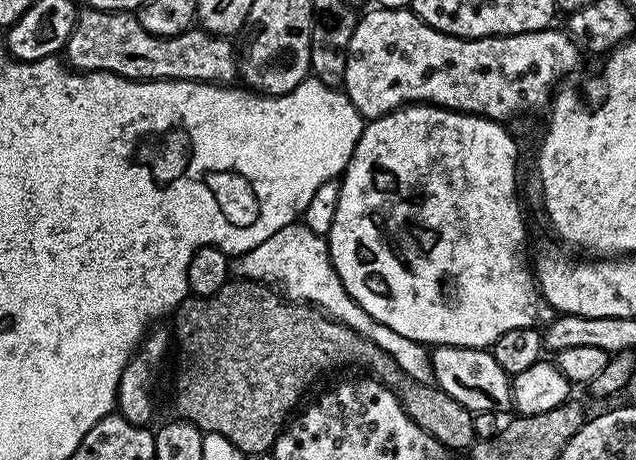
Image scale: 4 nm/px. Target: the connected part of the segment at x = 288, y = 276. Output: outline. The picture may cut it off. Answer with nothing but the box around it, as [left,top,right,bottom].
[231,222,433,383]

